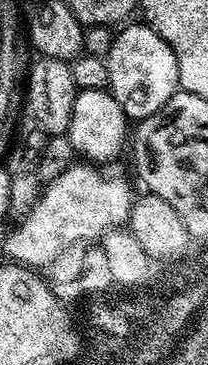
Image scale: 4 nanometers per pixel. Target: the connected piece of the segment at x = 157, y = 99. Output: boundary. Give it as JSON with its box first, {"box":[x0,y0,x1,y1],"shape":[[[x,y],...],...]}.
{"box":[106,21,180,121],"shape":[[[140,21],[131,23],[121,26],[112,40],[112,48],[106,60],[107,90],[112,92],[114,101],[122,105],[129,120],[139,121],[158,113],[158,109],[162,109],[162,105],[170,101],[172,94],[180,87],[180,78],[178,61],[170,45],[166,45],[166,41],[162,41],[162,37],[158,37],[152,27]]]}

